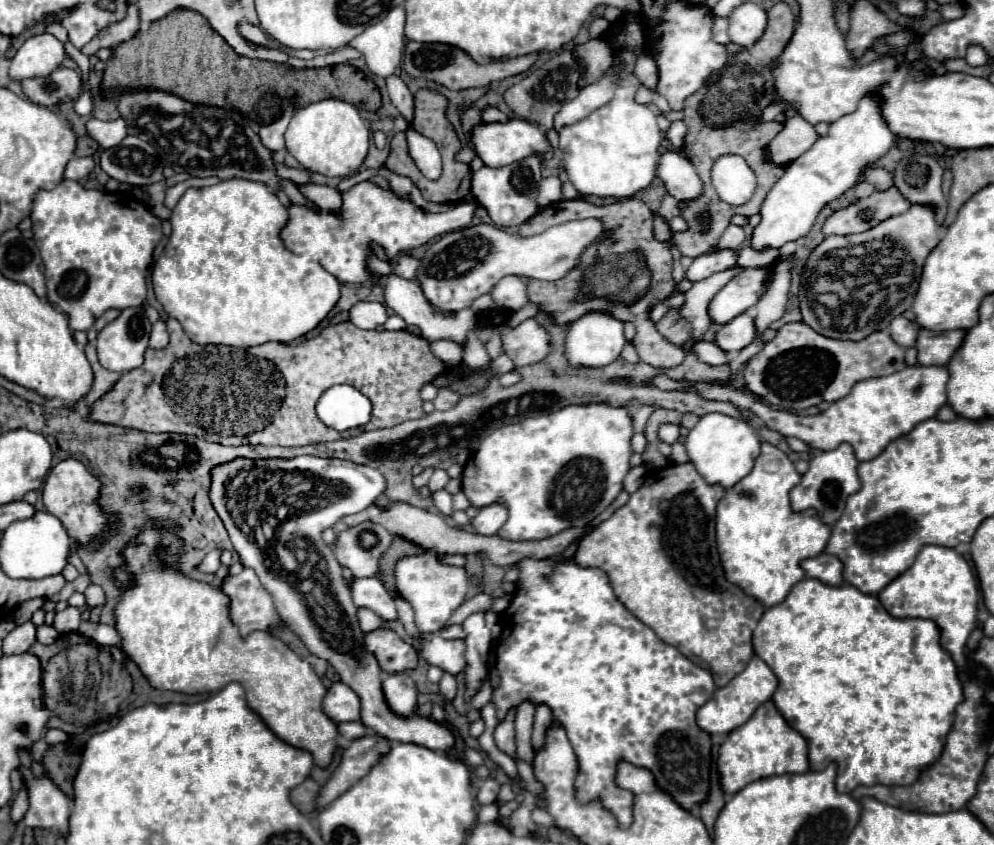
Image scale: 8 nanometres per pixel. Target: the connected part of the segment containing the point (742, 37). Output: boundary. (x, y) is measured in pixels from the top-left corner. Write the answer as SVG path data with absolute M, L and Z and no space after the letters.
M742 3L732 11L728 23L730 41L740 47L752 47L766 31L768 13L754 3Z

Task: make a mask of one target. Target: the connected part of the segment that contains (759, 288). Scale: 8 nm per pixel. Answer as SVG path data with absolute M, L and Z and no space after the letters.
M754 267L736 275L710 303L710 317L716 323L728 323L758 303L772 277L770 267Z

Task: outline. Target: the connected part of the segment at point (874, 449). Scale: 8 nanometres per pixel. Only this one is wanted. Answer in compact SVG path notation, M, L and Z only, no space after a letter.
M906 367L902 371L896 371L888 377L876 377L876 379L864 379L858 381L850 395L844 399L838 399L830 403L830 407L818 415L794 415L790 411L778 411L770 405L762 403L760 397L750 393L748 389L732 389L722 387L716 383L706 381L678 381L668 375L656 375L646 385L658 387L662 391L688 391L696 389L696 393L704 399L716 399L716 401L728 401L736 403L742 409L750 409L756 413L770 429L786 435L786 437L798 437L802 439L810 453L814 451L830 451L838 447L840 443L850 443L854 447L854 455L858 461L870 461L874 459L890 441L910 433L918 423L928 421L936 417L938 409L946 405L946 383L948 383L948 369L946 367Z

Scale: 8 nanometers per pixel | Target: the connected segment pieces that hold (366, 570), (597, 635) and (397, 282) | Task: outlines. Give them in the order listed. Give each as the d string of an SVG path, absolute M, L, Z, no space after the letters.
M360 523L338 535L334 553L340 565L348 567L358 577L378 575L378 563L390 547L392 535L378 523Z
M524 559L518 567L520 579L516 597L510 607L500 613L502 633L496 647L500 687L492 697L498 719L524 699L546 703L552 709L554 721L564 725L578 755L578 801L586 803L600 797L604 807L614 811L620 827L632 823L632 795L630 791L614 787L614 767L618 759L626 759L638 767L648 767L658 785L684 809L692 809L696 803L704 801L710 785L712 741L706 731L698 729L694 715L716 689L710 673L694 665L676 647L660 641L648 625L636 619L616 599L604 571L582 569L574 563L536 559Z
M390 275L390 277L388 277L388 285L386 285L386 305L392 307L406 323L416 325L416 327L422 331L422 337L424 337L426 341L430 341L430 343L440 341L440 339L446 339L446 341L452 341L452 343L464 347L464 345L466 345L466 339L468 339L468 331L474 329L474 325L476 325L476 313L474 313L472 309L458 311L458 313L452 315L452 317L442 315L440 311L432 309L430 301L424 297L418 281L402 279L402 277L398 277L398 275Z

